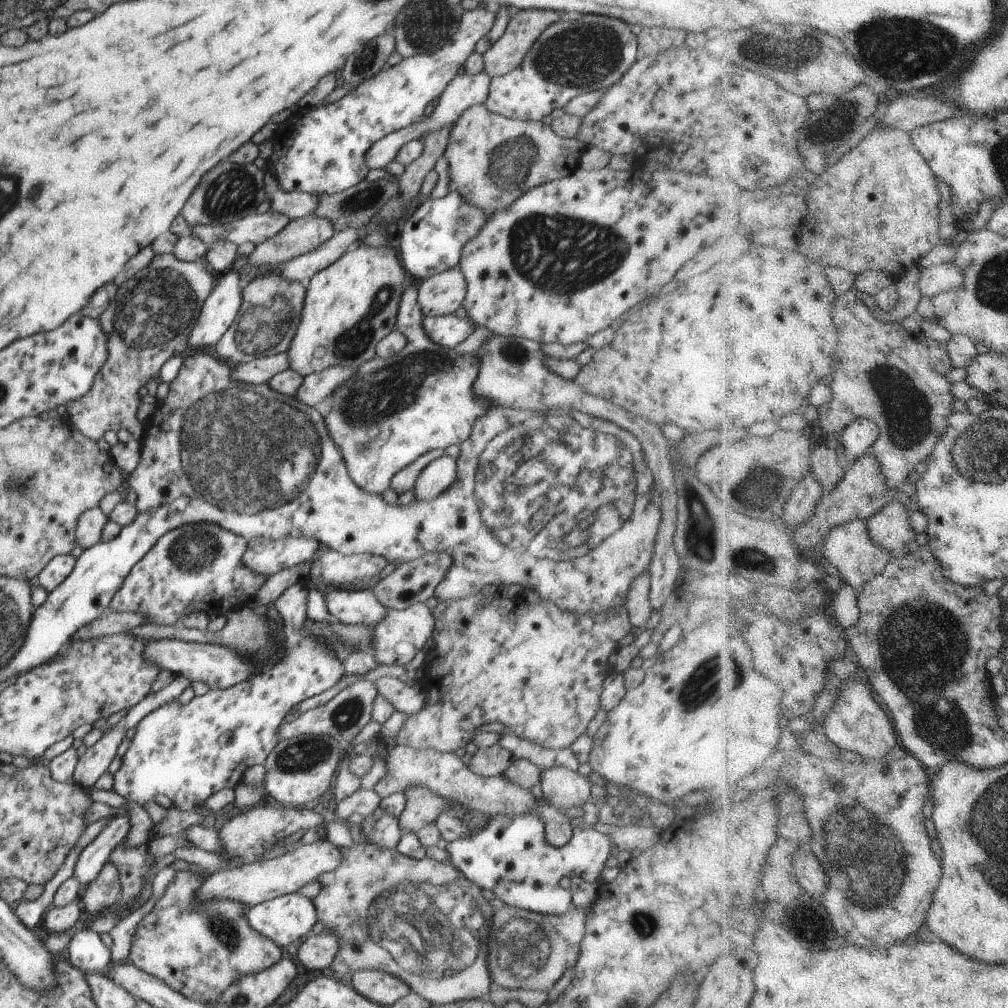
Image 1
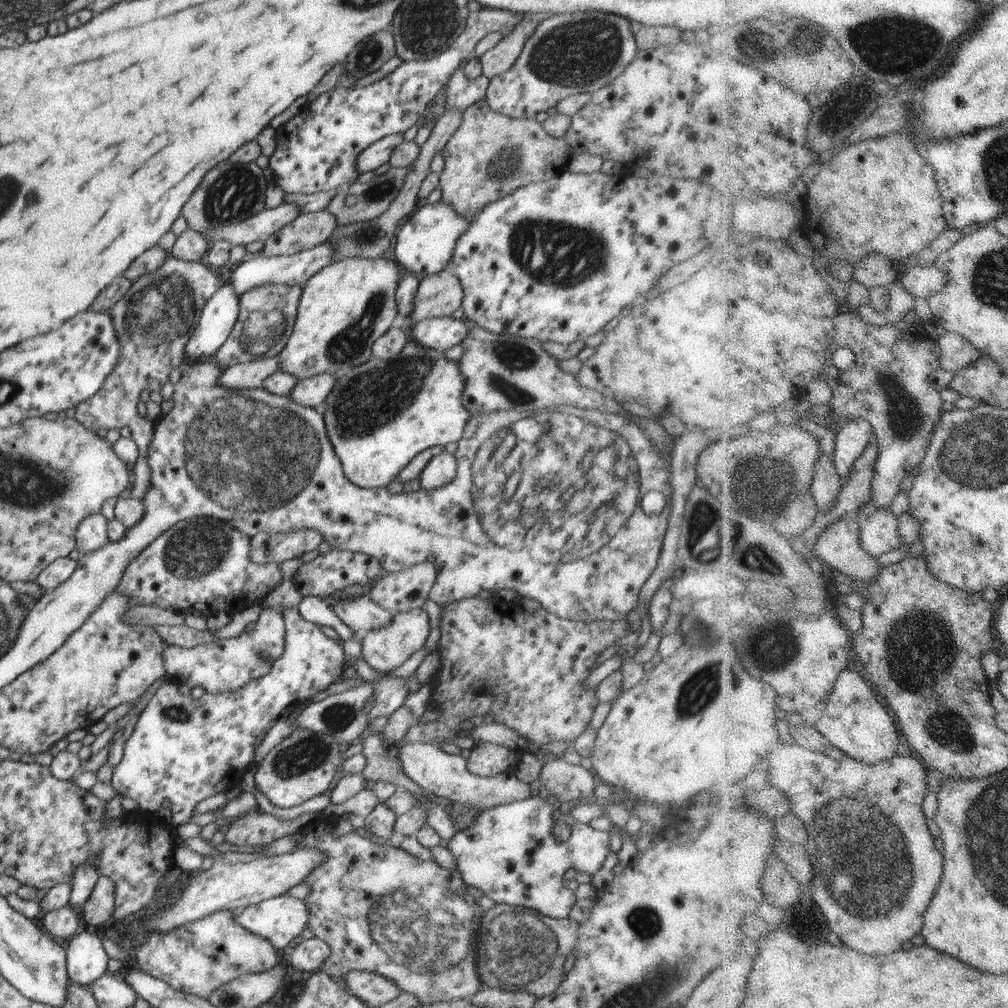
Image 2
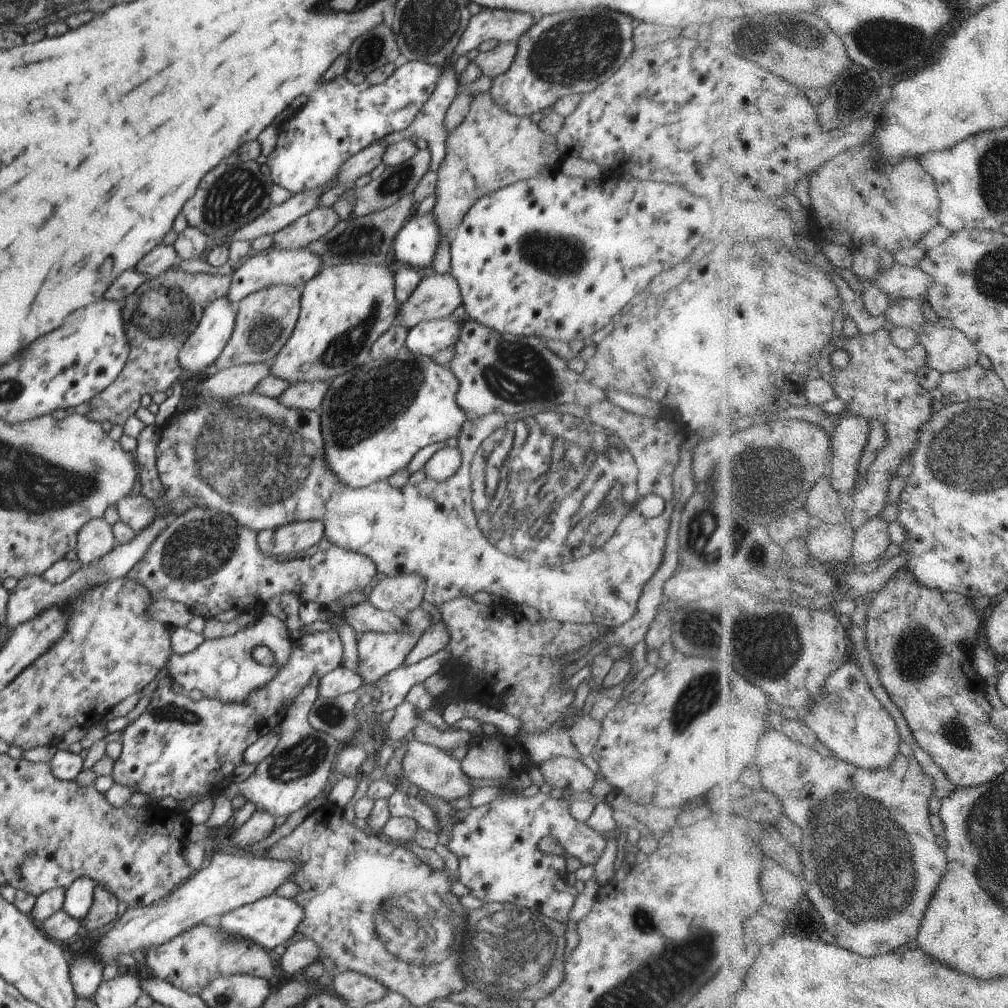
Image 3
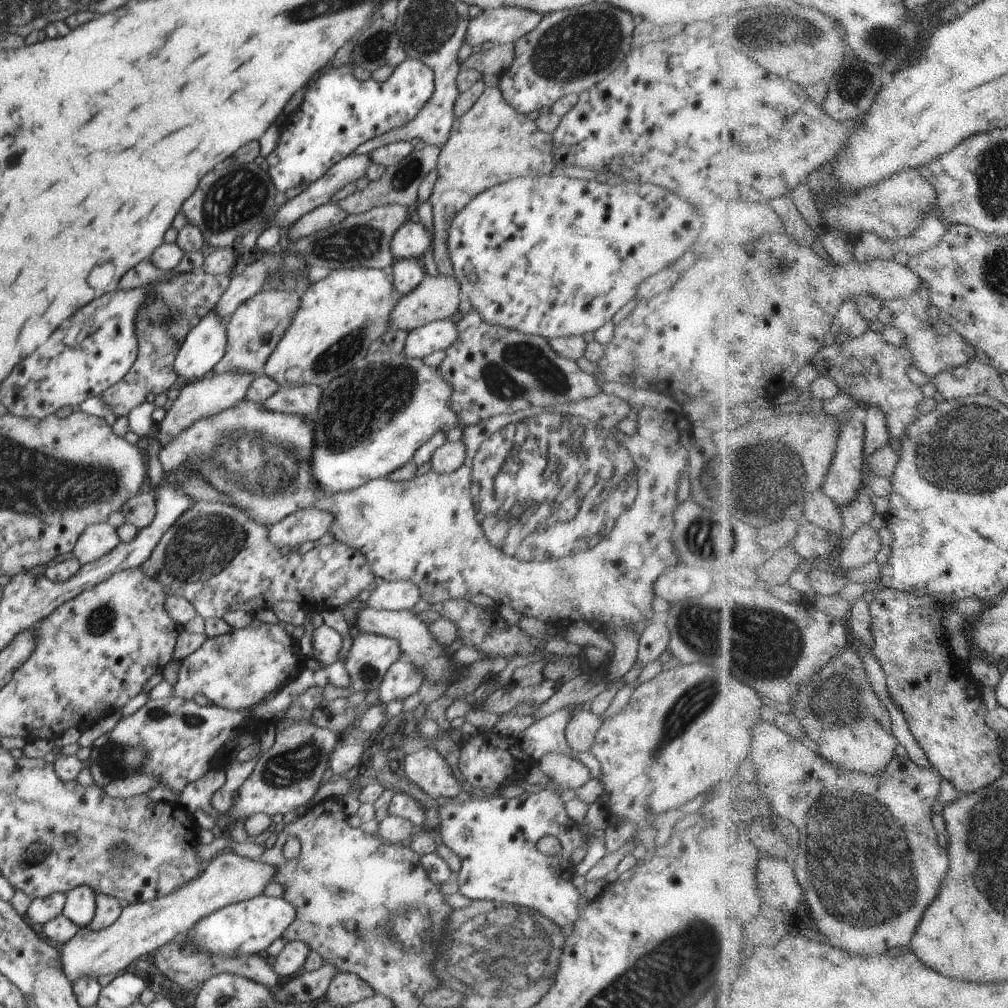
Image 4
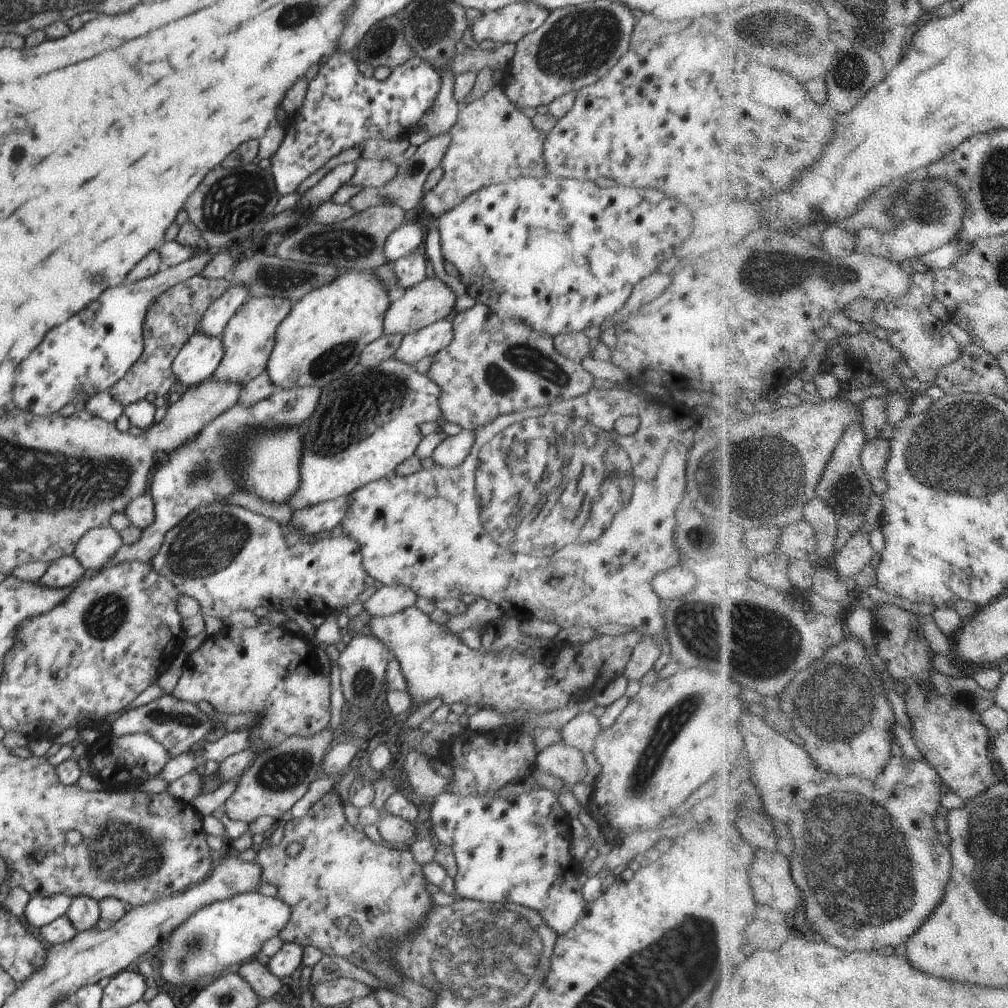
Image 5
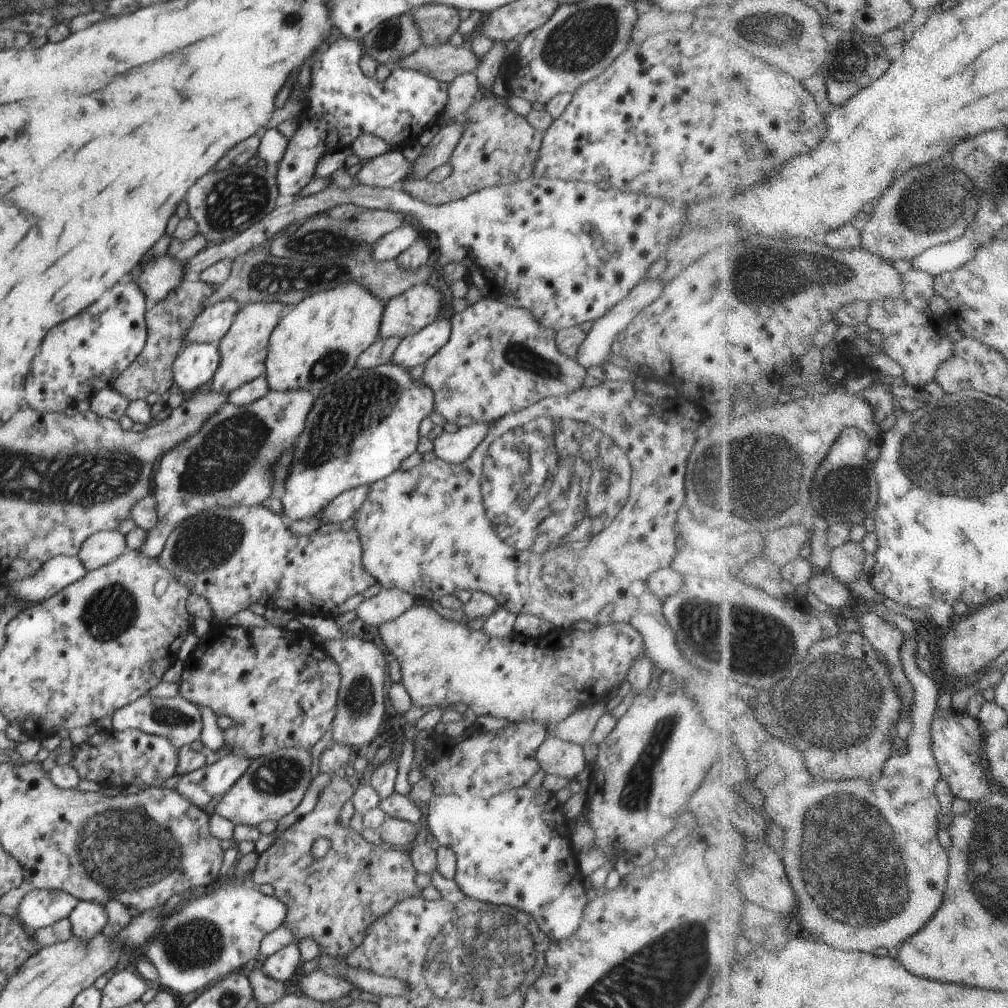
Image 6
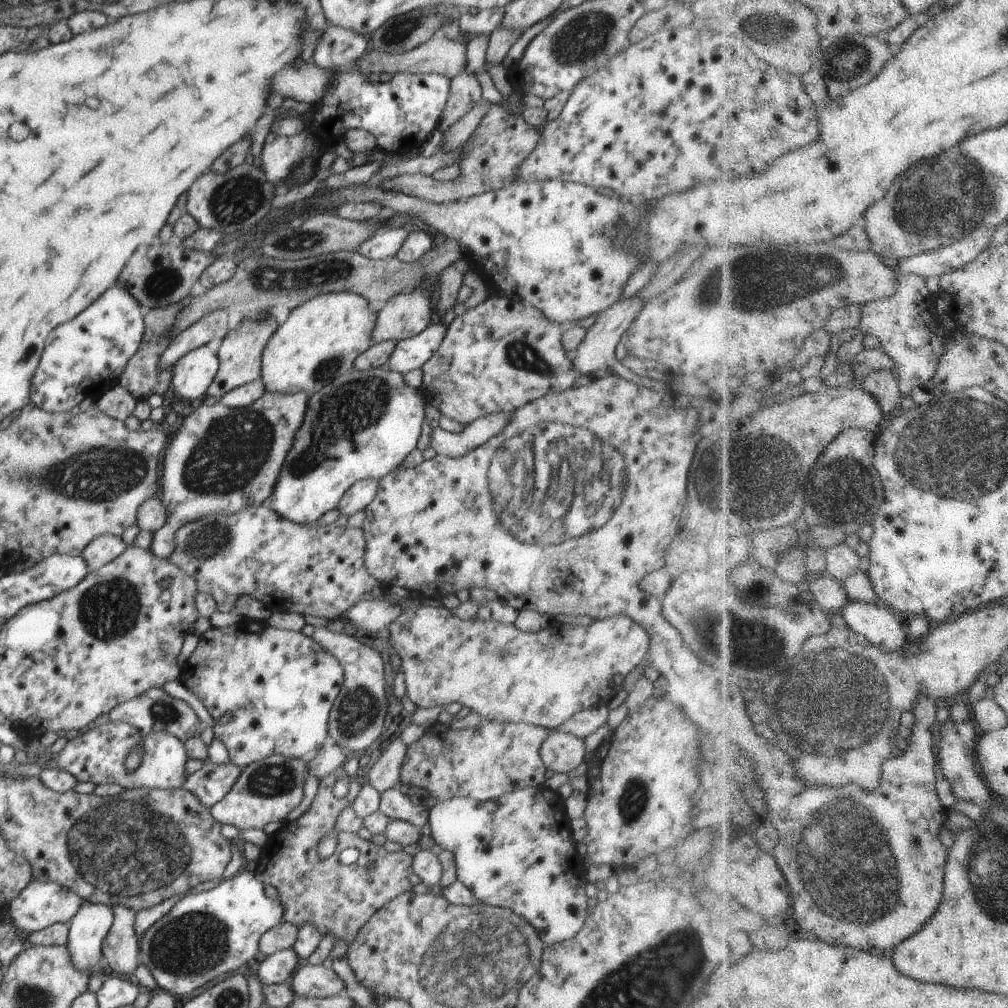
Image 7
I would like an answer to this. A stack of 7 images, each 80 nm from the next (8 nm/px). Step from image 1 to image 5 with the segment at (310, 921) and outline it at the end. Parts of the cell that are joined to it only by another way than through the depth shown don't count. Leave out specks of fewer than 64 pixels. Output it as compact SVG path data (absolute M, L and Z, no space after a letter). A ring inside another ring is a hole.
M257 890L208 905L196 912L195 915L188 917L188 920L183 922L169 936L167 941L163 941L160 944L162 947L157 949L157 953L160 955L162 963L157 972L158 982L168 981L170 985L178 986L179 988L191 987L200 989L206 983L219 977L230 966L236 966L236 964L246 962L250 958L257 958L264 943L278 935L290 919L291 908L288 904L277 896L262 895Z

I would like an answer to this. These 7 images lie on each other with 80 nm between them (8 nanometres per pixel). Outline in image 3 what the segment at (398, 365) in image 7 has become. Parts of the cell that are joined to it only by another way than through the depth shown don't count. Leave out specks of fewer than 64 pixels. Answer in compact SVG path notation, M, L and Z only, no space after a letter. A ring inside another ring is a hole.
M446 317L420 321L407 332L405 348L415 355L432 356L444 348L455 346L461 335L462 321Z

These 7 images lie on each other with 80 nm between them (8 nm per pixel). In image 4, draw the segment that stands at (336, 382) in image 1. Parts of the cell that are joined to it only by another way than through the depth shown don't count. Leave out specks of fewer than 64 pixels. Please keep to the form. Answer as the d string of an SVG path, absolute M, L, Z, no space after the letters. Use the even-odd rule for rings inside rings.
M301 384L295 387L281 387L262 404L269 411L293 415L315 415L320 406L323 386Z

